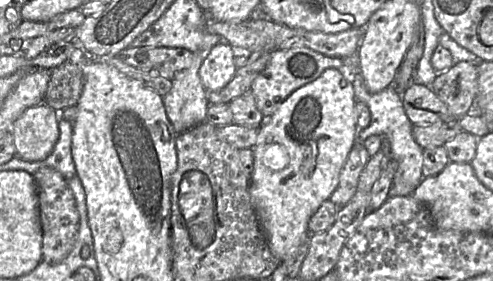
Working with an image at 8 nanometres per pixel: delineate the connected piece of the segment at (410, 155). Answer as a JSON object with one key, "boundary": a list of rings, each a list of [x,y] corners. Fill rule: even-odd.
{"boundary":[[[352,72],[353,89],[356,100],[365,103],[371,113],[371,122],[368,127],[359,129],[357,142],[363,142],[371,135],[386,137],[389,142],[390,156],[397,161],[397,170],[394,175],[392,186],[389,190],[389,197],[411,195],[416,187],[423,180],[423,148],[413,137],[413,123],[408,118],[400,94],[390,86],[378,93],[371,93],[365,86],[364,80],[359,72]]]}

